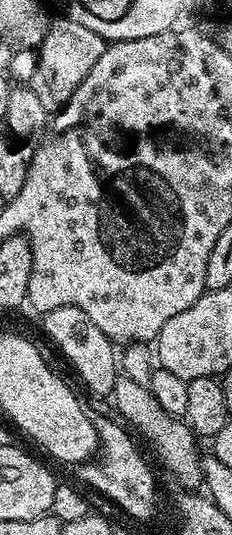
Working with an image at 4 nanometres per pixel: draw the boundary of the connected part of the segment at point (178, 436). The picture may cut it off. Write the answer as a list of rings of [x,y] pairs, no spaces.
[[[121,375],[116,380],[110,400],[111,403],[116,403],[116,408],[120,411],[121,417],[119,416],[119,419],[121,421],[127,422],[133,429],[136,427],[146,439],[156,443],[156,456],[164,463],[165,470],[174,479],[181,480],[184,483],[183,487],[188,490],[196,490],[201,487],[202,452],[196,449],[196,443],[198,443],[196,433],[188,427],[183,419],[166,415],[148,388],[134,382],[126,375]]]

